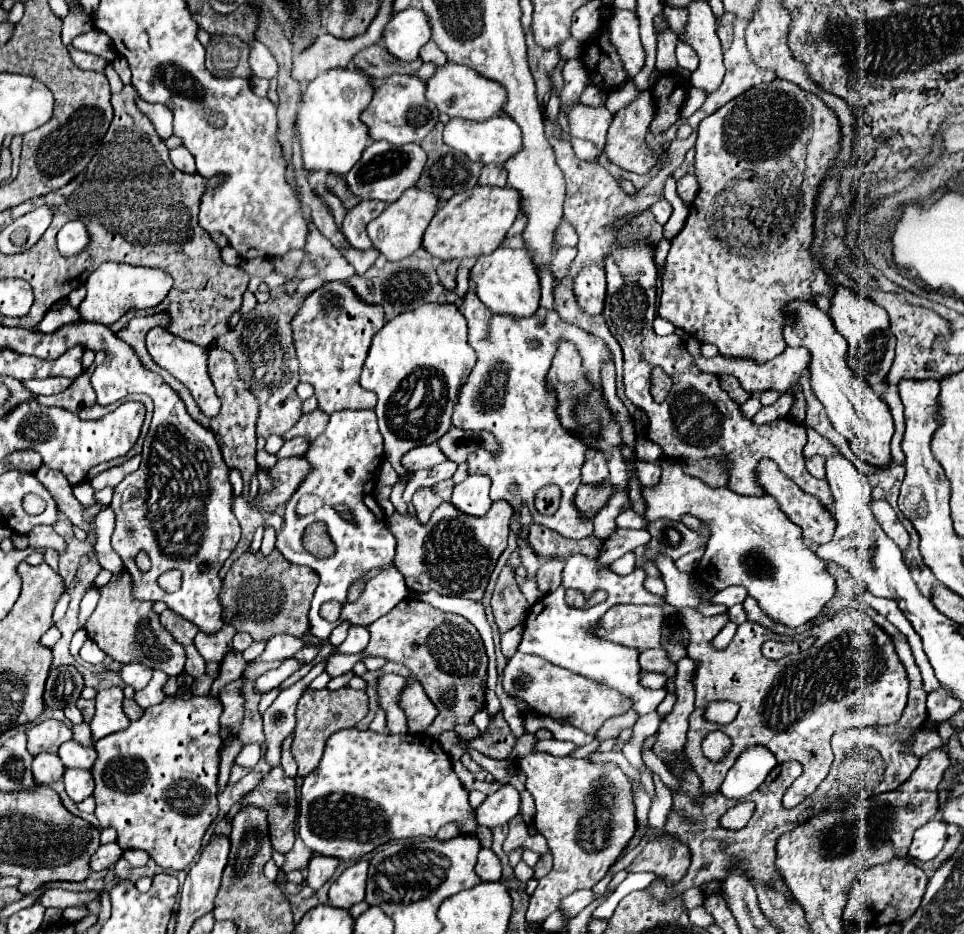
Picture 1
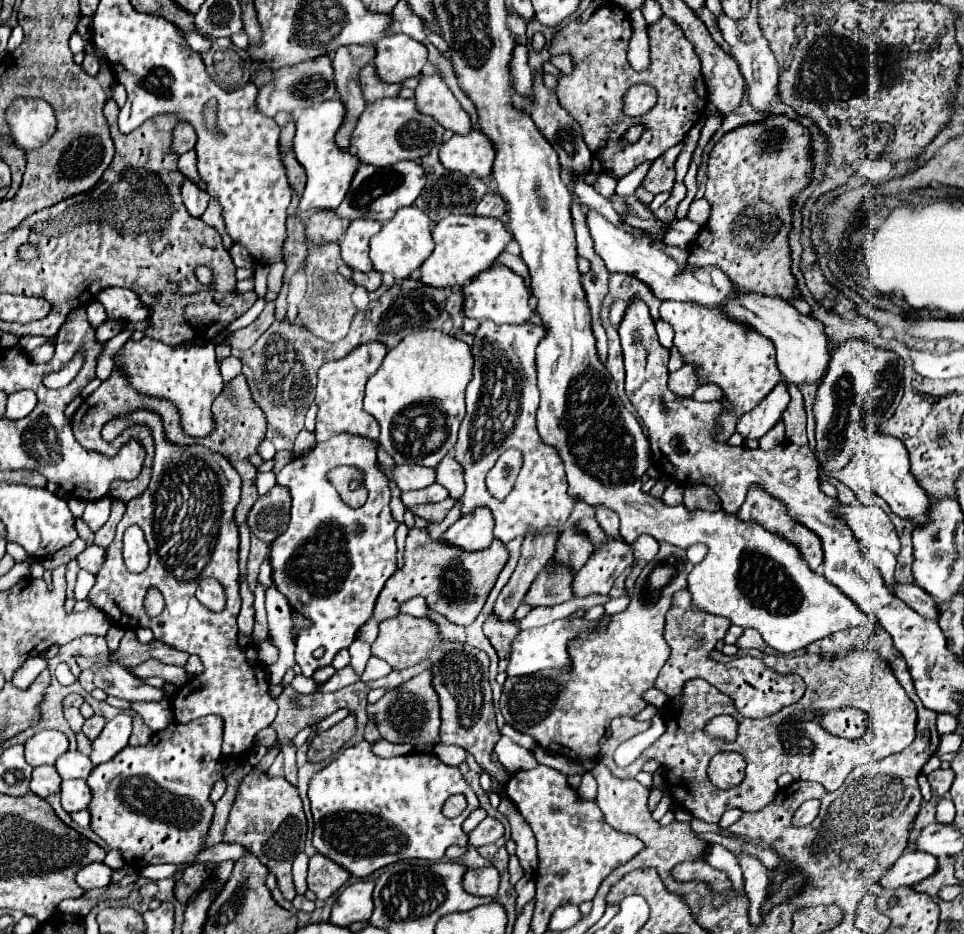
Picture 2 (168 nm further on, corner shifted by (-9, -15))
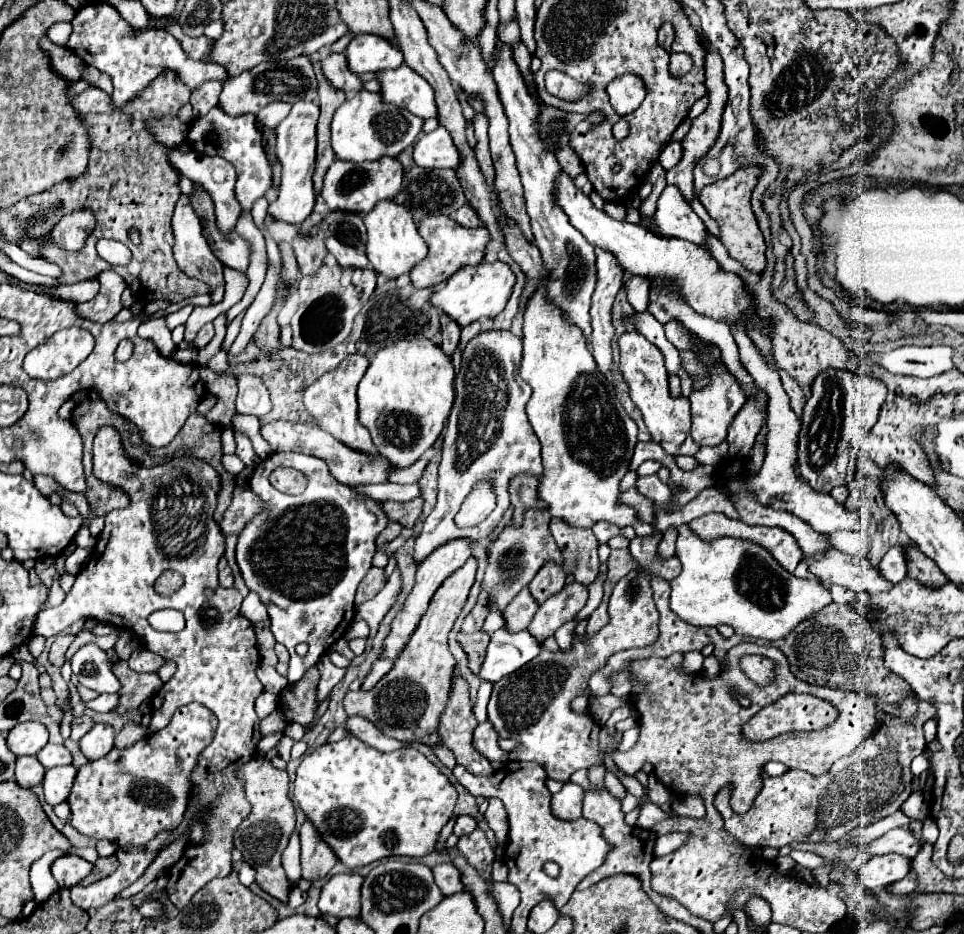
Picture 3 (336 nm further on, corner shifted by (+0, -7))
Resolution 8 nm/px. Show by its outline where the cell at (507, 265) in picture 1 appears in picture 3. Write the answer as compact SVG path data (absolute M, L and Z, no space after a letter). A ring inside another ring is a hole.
M483 261L475 267L463 267L455 275L451 275L451 279L447 279L447 285L441 291L437 291L431 301L443 313L447 313L453 321L457 321L461 327L465 327L481 317L487 317L487 319L497 317L505 309L505 305L513 293L513 285L515 285L515 275L507 263Z

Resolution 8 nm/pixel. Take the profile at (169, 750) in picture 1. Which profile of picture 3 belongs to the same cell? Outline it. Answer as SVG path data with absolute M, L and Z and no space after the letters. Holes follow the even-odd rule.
M201 703L175 711L171 723L131 747L109 751L97 761L87 761L69 795L71 825L93 839L107 839L117 847L139 847L163 831L173 831L187 811L191 775L199 753L213 741L217 719Z

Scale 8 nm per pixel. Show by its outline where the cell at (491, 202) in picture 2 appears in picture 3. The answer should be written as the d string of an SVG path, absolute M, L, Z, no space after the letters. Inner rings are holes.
M465 203L461 209L457 209L455 221L461 223L463 227L479 227L479 225L481 225L481 219L479 219L477 211L473 211L473 209L469 207L469 203Z

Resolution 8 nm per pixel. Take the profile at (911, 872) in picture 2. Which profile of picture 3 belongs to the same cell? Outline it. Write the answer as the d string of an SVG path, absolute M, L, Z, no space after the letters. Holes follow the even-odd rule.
M887 853L873 857L869 863L865 863L859 869L859 879L869 891L875 891L879 887L887 887L895 881L901 881L909 871L911 871L909 857Z

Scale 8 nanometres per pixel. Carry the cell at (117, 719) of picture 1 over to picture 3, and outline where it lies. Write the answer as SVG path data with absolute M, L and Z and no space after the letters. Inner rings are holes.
M97 723L79 743L81 743L83 755L93 761L93 759L105 757L113 749L113 739L115 739L113 727L107 723Z

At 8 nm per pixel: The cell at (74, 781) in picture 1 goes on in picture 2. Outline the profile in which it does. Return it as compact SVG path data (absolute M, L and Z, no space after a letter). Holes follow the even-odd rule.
M68 779L68 781L62 781L62 787L60 787L60 803L62 803L62 809L68 811L68 813L74 813L74 811L80 811L80 809L86 809L88 803L92 799L92 793L90 793L90 787L86 785L84 779Z

